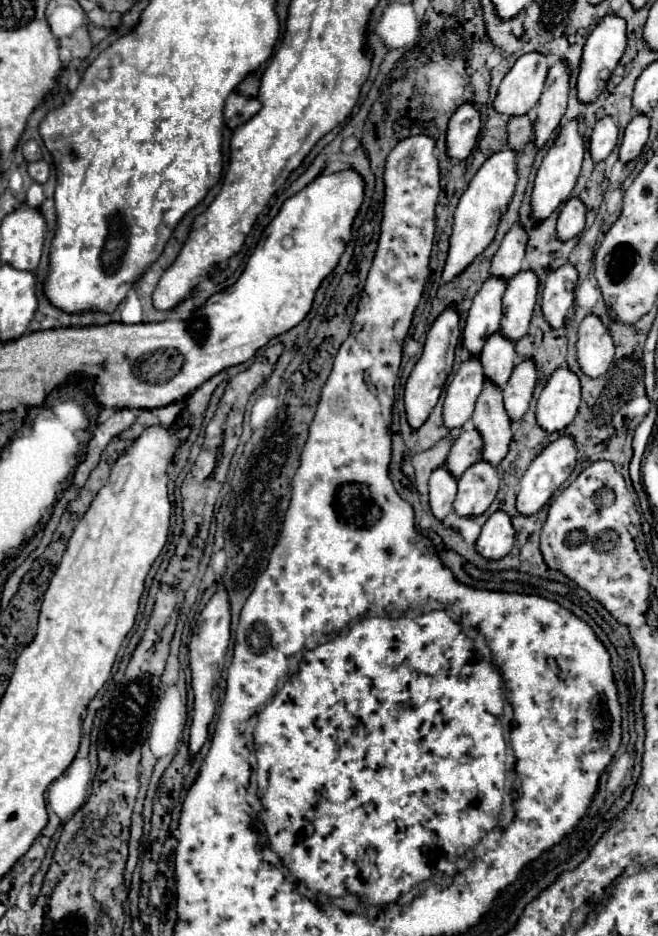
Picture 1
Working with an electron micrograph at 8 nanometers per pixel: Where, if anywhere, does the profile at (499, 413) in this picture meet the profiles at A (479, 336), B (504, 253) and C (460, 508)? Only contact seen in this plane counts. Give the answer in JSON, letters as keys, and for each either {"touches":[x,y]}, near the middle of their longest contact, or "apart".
{"A":"apart","B":"apart","C":{"touches":[489,462]}}

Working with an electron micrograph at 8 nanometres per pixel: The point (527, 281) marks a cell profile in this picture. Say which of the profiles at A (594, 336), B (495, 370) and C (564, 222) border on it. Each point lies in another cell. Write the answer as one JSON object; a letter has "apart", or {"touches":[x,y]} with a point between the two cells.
{"A":"apart","B":{"touches":[506,338]},"C":"apart"}

